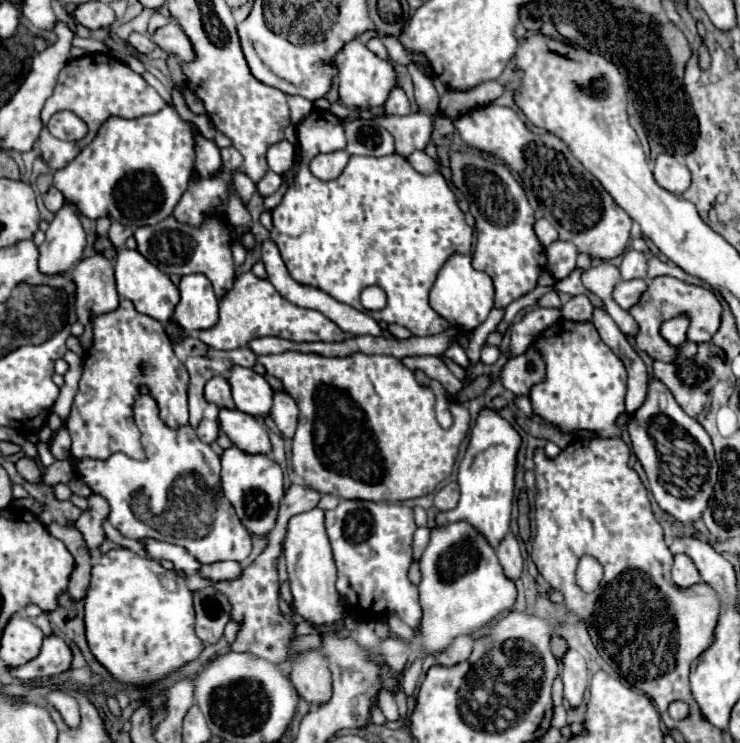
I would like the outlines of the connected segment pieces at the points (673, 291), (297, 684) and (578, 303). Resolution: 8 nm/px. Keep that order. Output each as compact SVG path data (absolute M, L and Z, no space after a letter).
M660 276L660 278L650 280L648 288L640 296L640 300L628 312L638 324L636 346L640 350L648 352L648 356L652 360L662 360L662 362L672 362L676 358L676 350L672 346L668 346L666 340L660 336L660 324L664 320L680 316L684 312L690 318L688 340L694 344L702 344L702 342L712 340L712 336L718 332L720 320L722 320L722 306L712 290L706 290L706 288L694 286L694 284L686 284L686 282L682 282L678 278L670 278L670 276Z
M320 650L302 652L292 664L290 680L298 694L308 704L324 704L332 696L332 678L328 672L328 660Z
M586 294L572 296L566 306L562 306L562 316L572 322L592 322L594 304L588 300Z

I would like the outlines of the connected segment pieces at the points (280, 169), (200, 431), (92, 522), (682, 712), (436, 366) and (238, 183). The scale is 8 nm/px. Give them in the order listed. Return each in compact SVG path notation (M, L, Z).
M288 140L276 142L268 148L268 166L270 170L274 170L276 174L284 174L292 168L294 162L294 146Z
M202 420L200 426L196 428L196 434L202 442L206 444L212 444L216 438L218 438L218 422L212 422L212 420Z
M92 494L90 500L96 500L96 510L90 508L88 512L84 512L84 514L76 520L74 528L82 534L86 546L88 546L90 550L94 550L94 548L98 548L98 546L102 544L102 540L104 540L102 520L108 516L108 502L106 502L102 496L98 496L98 494Z
M676 700L676 702L672 702L672 704L668 706L668 712L670 712L670 716L672 716L674 720L684 720L684 718L688 718L688 704Z
M408 356L408 360L400 360L400 362L406 368L422 370L428 378L438 380L444 386L444 390L448 390L450 394L458 394L464 388L462 382L446 368L440 356Z
M238 168L236 172L232 172L232 182L234 182L234 186L236 186L236 190L238 190L238 194L240 194L240 198L244 200L244 204L250 200L250 196L252 196L252 192L254 192L254 188L256 188L256 184Z

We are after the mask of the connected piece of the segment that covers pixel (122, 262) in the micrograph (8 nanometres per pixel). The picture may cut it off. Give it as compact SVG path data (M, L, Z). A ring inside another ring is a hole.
M118 250L116 254L116 290L122 298L128 298L134 308L140 312L140 314L146 314L146 316L152 316L154 320L160 320L160 322L168 322L174 314L174 308L180 300L180 292L178 288L172 284L172 280L162 274L154 264L150 264L144 256L140 256L138 250Z

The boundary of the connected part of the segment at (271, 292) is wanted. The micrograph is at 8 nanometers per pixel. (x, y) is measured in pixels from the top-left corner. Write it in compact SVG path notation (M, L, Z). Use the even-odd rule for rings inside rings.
M244 272L236 276L234 286L220 300L220 316L216 326L202 330L200 340L204 340L208 346L218 350L236 350L246 346L250 340L264 336L276 336L296 342L312 340L312 338L296 338L296 334L284 334L284 328L338 328L338 326L318 310L300 308L288 302L268 280L258 278L254 272Z

